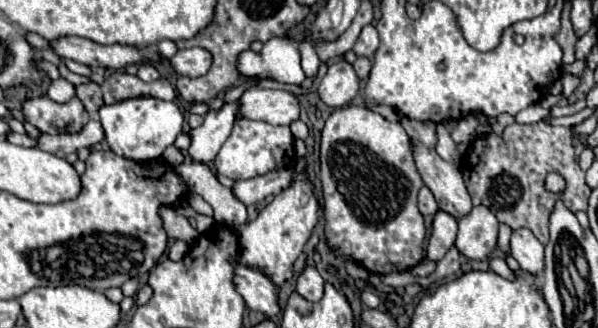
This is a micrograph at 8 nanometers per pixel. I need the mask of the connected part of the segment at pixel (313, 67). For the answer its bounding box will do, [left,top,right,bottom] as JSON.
[301,42,321,76]

